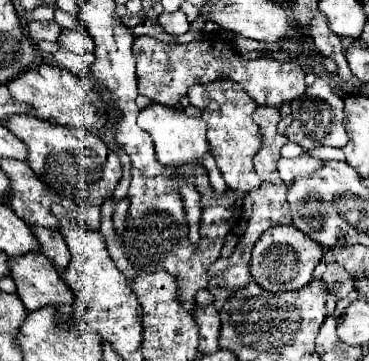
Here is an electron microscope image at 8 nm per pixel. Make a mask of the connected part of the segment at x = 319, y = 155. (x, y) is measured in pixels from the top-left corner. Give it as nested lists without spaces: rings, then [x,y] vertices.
[[[316,147],[314,151],[308,151],[310,157],[316,157],[316,159],[322,159],[322,161],[328,161],[328,159],[344,159],[342,157],[342,151],[340,149],[334,149],[334,147]]]

